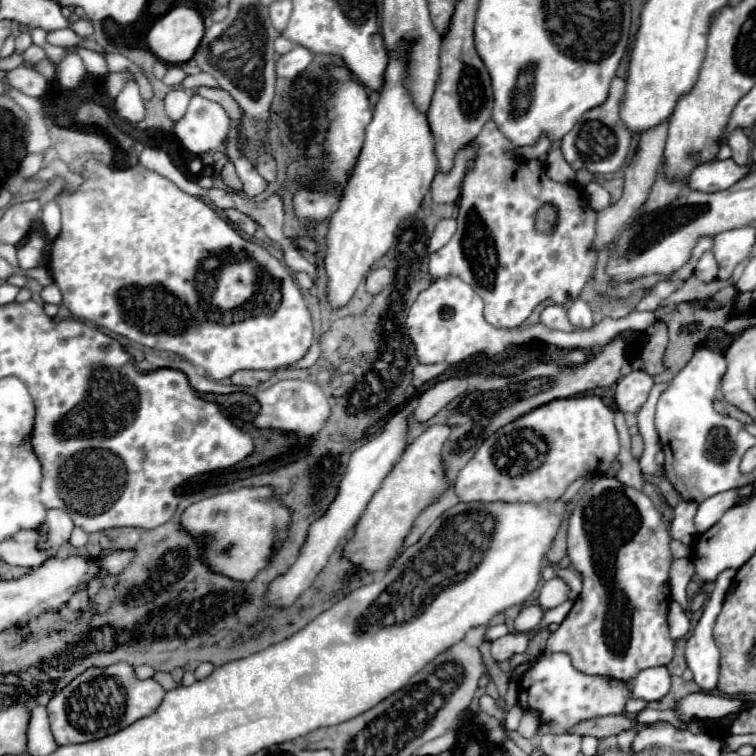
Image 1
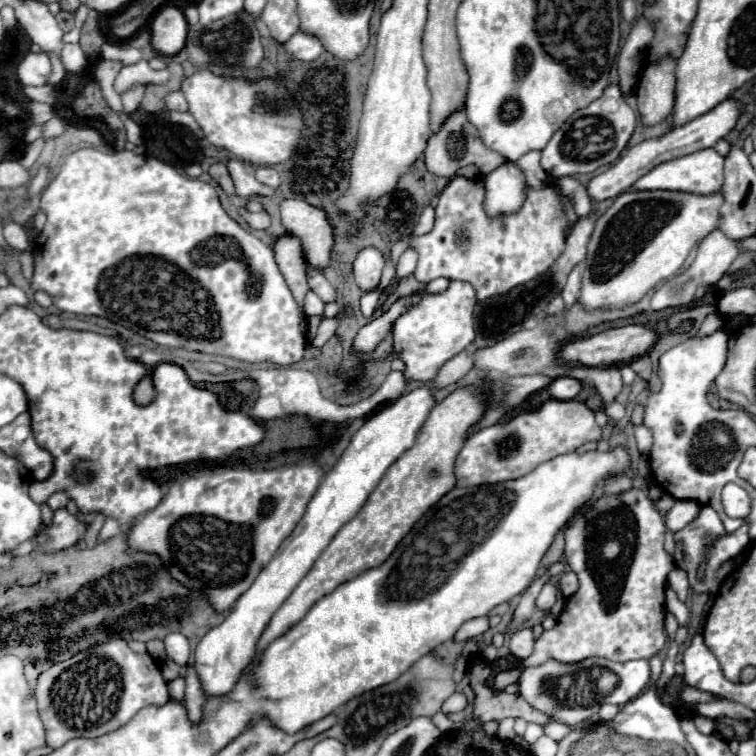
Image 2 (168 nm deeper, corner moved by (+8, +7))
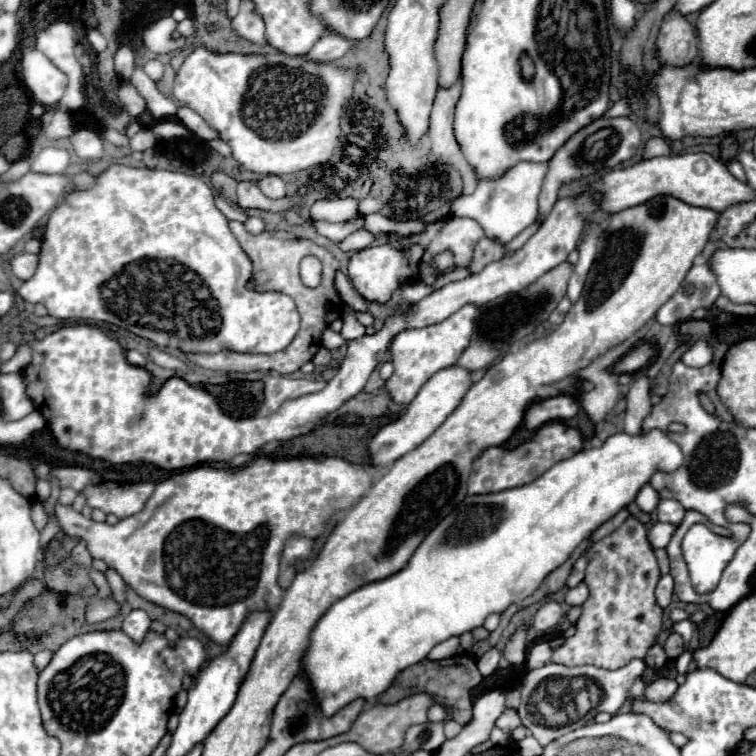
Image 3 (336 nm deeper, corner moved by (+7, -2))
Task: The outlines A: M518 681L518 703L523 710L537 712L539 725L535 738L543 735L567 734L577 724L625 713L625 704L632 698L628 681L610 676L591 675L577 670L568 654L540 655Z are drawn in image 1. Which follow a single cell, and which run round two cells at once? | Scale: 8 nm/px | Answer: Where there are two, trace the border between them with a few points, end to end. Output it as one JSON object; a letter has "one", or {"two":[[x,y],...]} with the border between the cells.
{"A":"one"}

